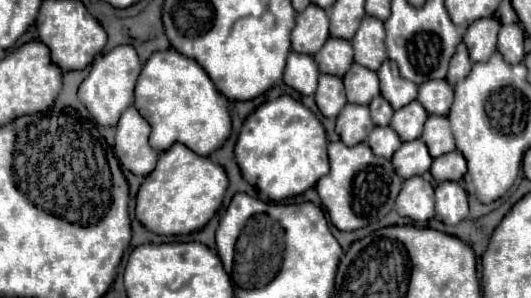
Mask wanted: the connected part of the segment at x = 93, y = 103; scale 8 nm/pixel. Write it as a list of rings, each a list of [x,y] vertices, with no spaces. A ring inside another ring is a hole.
[[[116,46],[108,54],[102,54],[102,56],[94,58],[88,78],[80,84],[78,98],[88,108],[90,116],[96,120],[98,126],[116,126],[120,114],[128,106],[132,106],[134,86],[136,86],[140,68],[142,66],[138,62],[138,54],[132,46]]]

